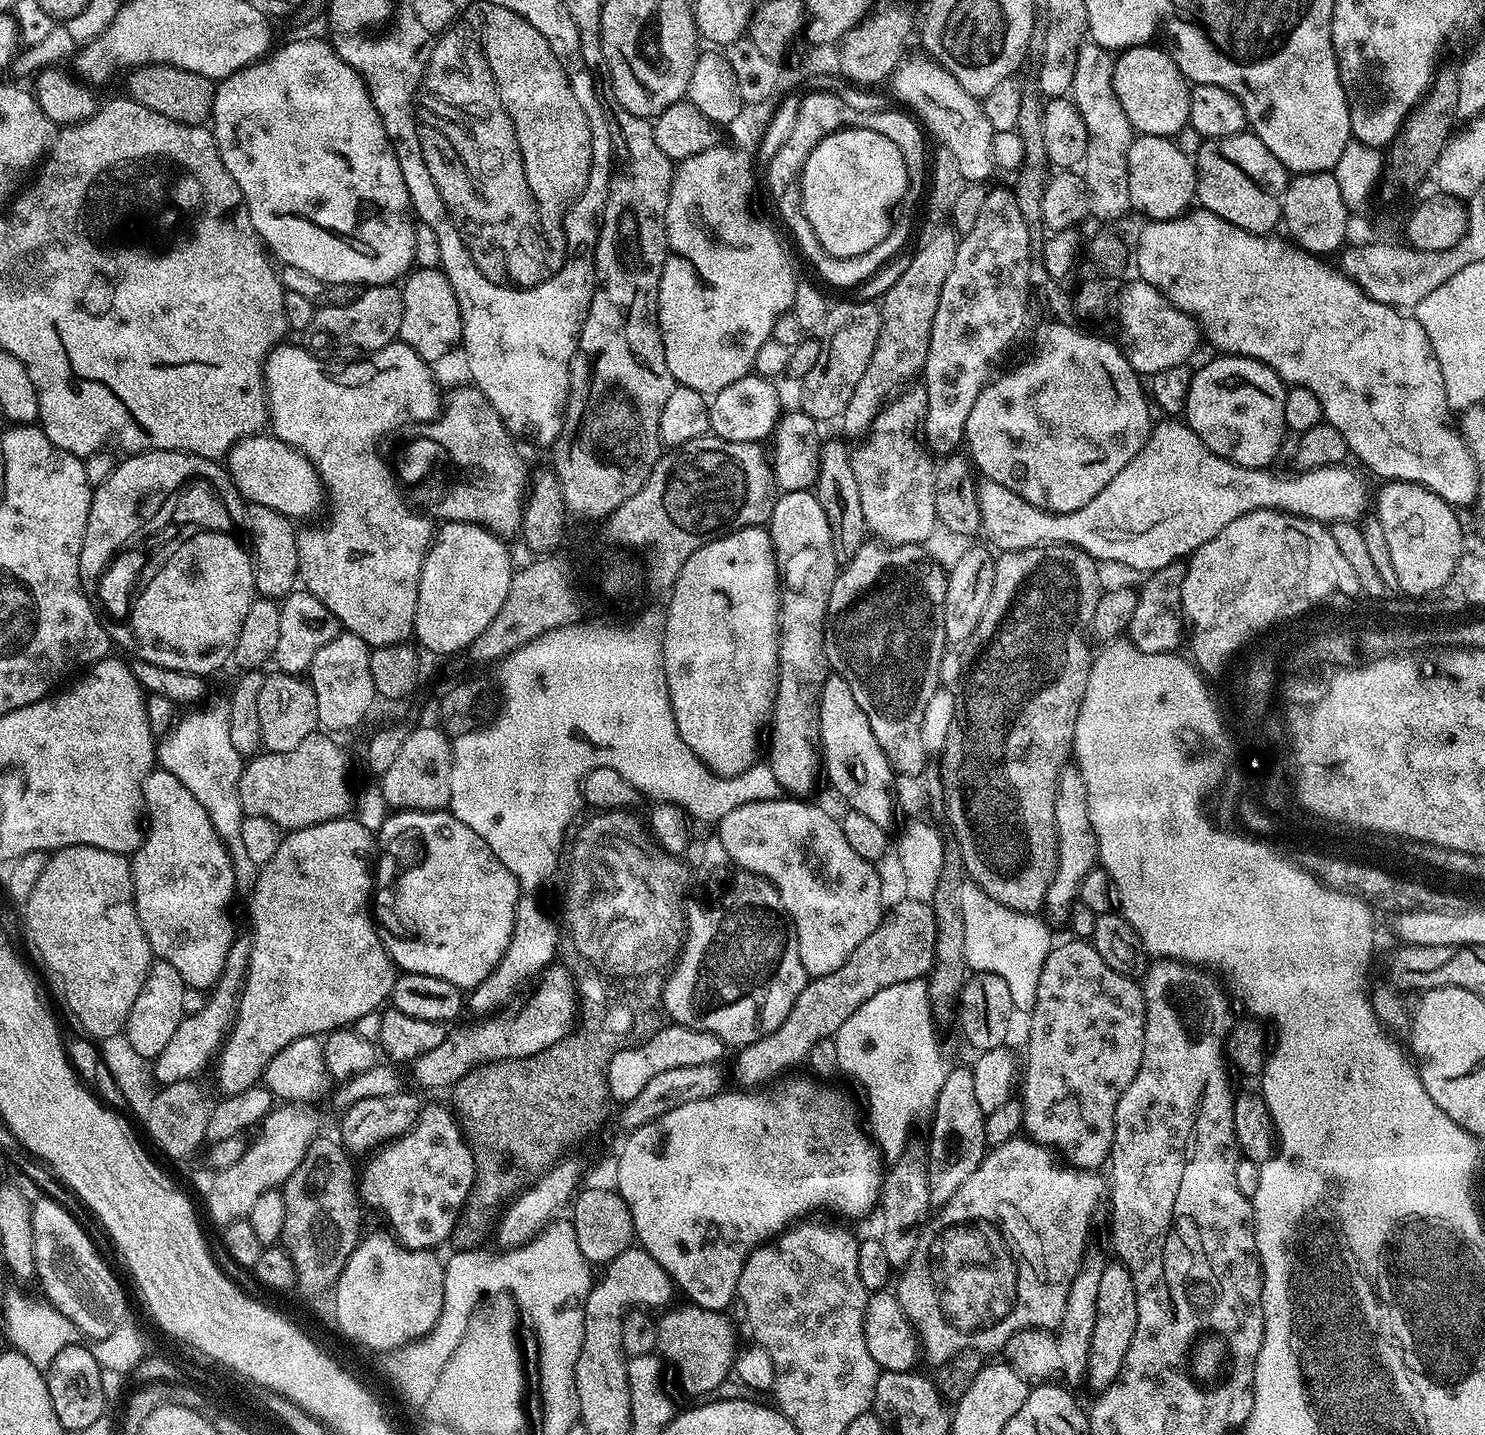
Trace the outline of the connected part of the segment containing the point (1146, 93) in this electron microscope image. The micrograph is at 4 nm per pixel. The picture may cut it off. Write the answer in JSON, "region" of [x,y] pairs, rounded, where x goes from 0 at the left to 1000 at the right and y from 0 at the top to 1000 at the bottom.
{"region":[[[783,33],[758,33],[751,43],[750,66],[753,66],[753,71],[756,71],[756,77],[758,77],[758,82],[761,82],[766,93],[789,96],[801,87],[801,57]]]}

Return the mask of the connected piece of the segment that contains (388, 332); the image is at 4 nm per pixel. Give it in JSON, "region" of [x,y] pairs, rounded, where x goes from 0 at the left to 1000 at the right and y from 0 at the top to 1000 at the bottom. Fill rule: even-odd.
{"region":[[[266,197],[248,199],[240,210],[233,213],[213,215],[209,227],[203,232],[204,242],[209,248],[222,252],[236,252],[257,244],[269,235],[272,215],[271,203]]]}

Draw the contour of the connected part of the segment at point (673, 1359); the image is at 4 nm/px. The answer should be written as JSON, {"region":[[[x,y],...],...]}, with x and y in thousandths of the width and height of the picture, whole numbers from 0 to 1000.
{"region":[[[461,907],[459,911],[452,911],[449,912],[451,914],[447,918],[444,918],[442,938],[444,944],[451,951],[455,951],[464,971],[471,974],[494,958],[497,941],[496,928],[488,914],[471,911],[465,907]]]}

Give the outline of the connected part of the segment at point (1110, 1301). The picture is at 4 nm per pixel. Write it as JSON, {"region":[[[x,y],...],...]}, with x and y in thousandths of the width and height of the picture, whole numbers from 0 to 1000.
{"region":[[[747,879],[739,898],[739,918],[737,918],[737,931],[734,932],[731,964],[736,967],[736,971],[744,970],[754,960],[756,949],[758,946],[758,941],[761,941],[761,932],[764,932],[766,924],[766,907],[761,885],[758,885],[757,881]]]}

